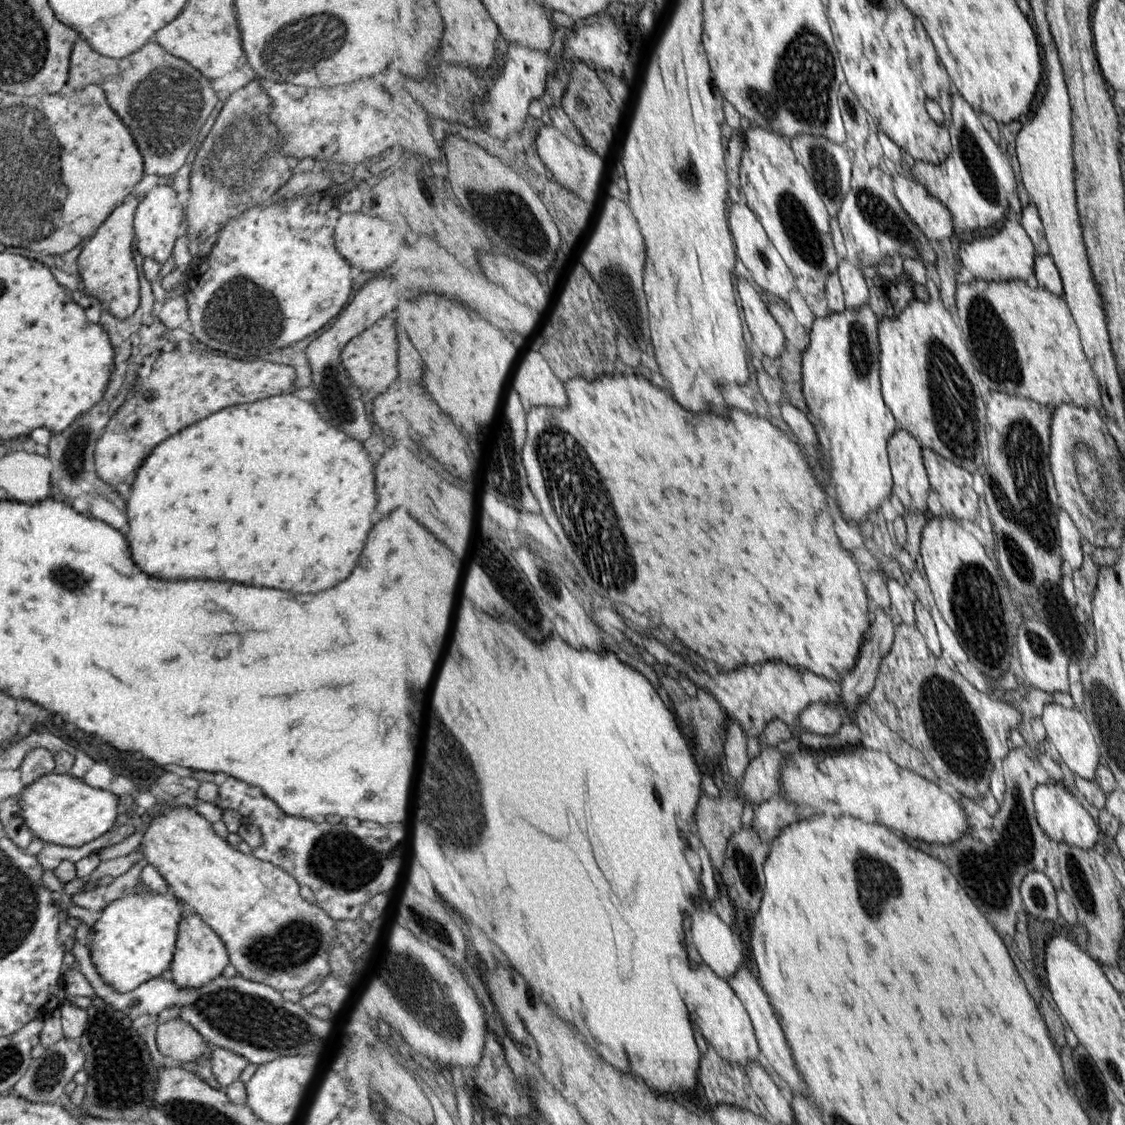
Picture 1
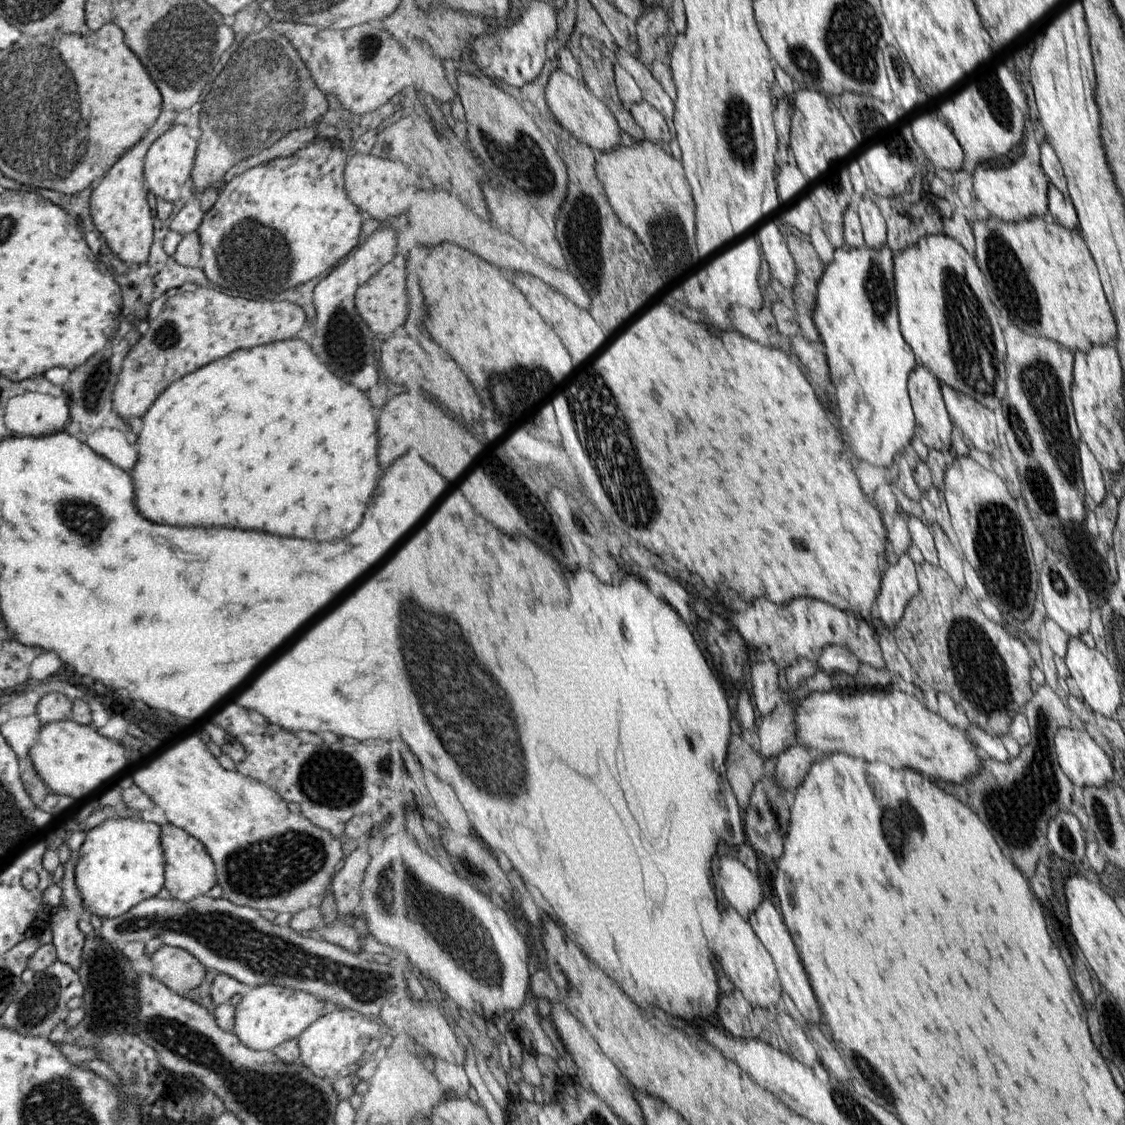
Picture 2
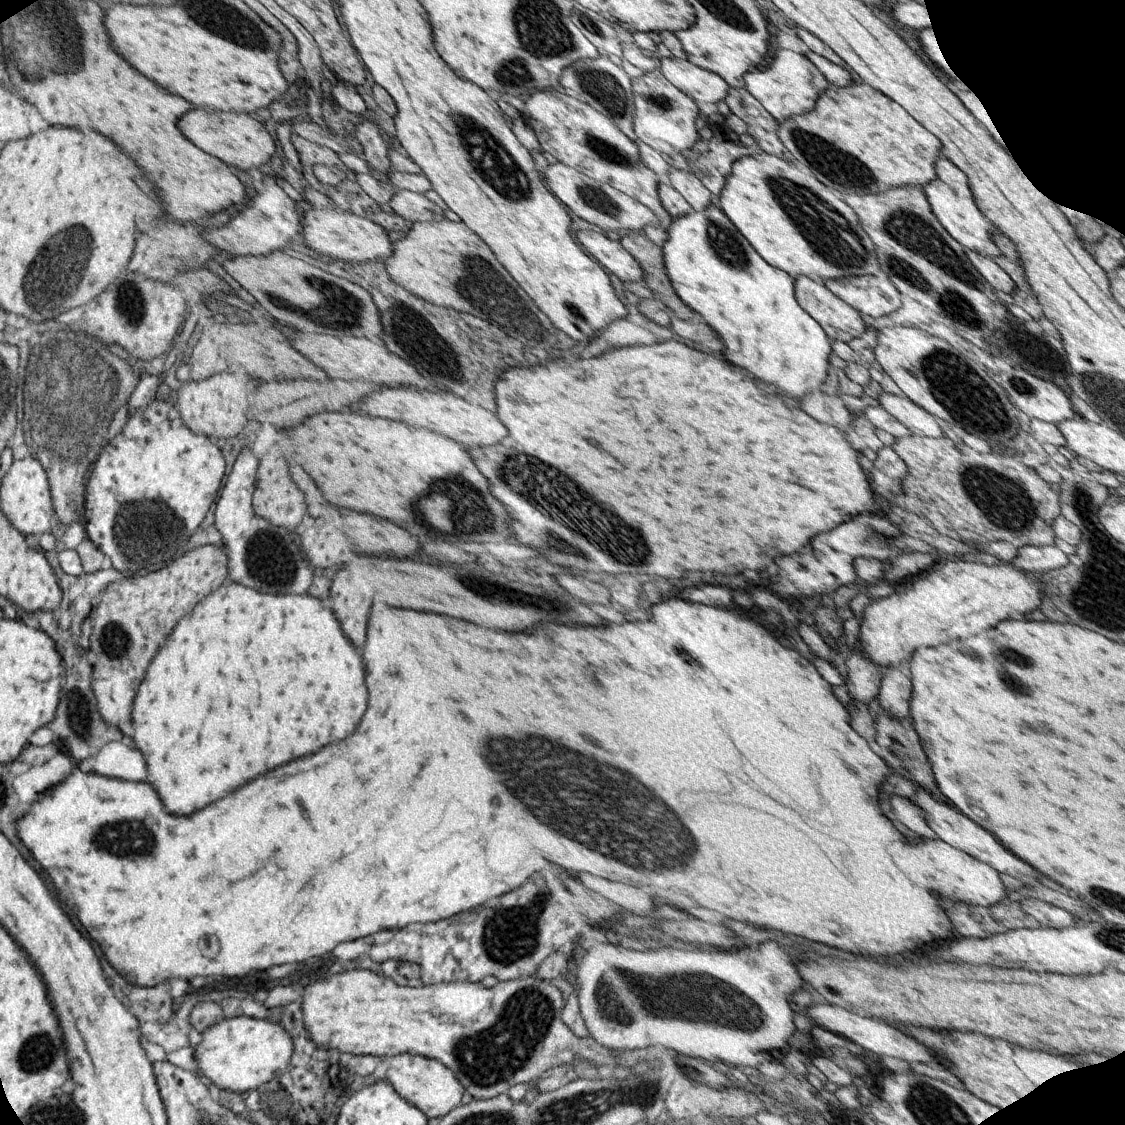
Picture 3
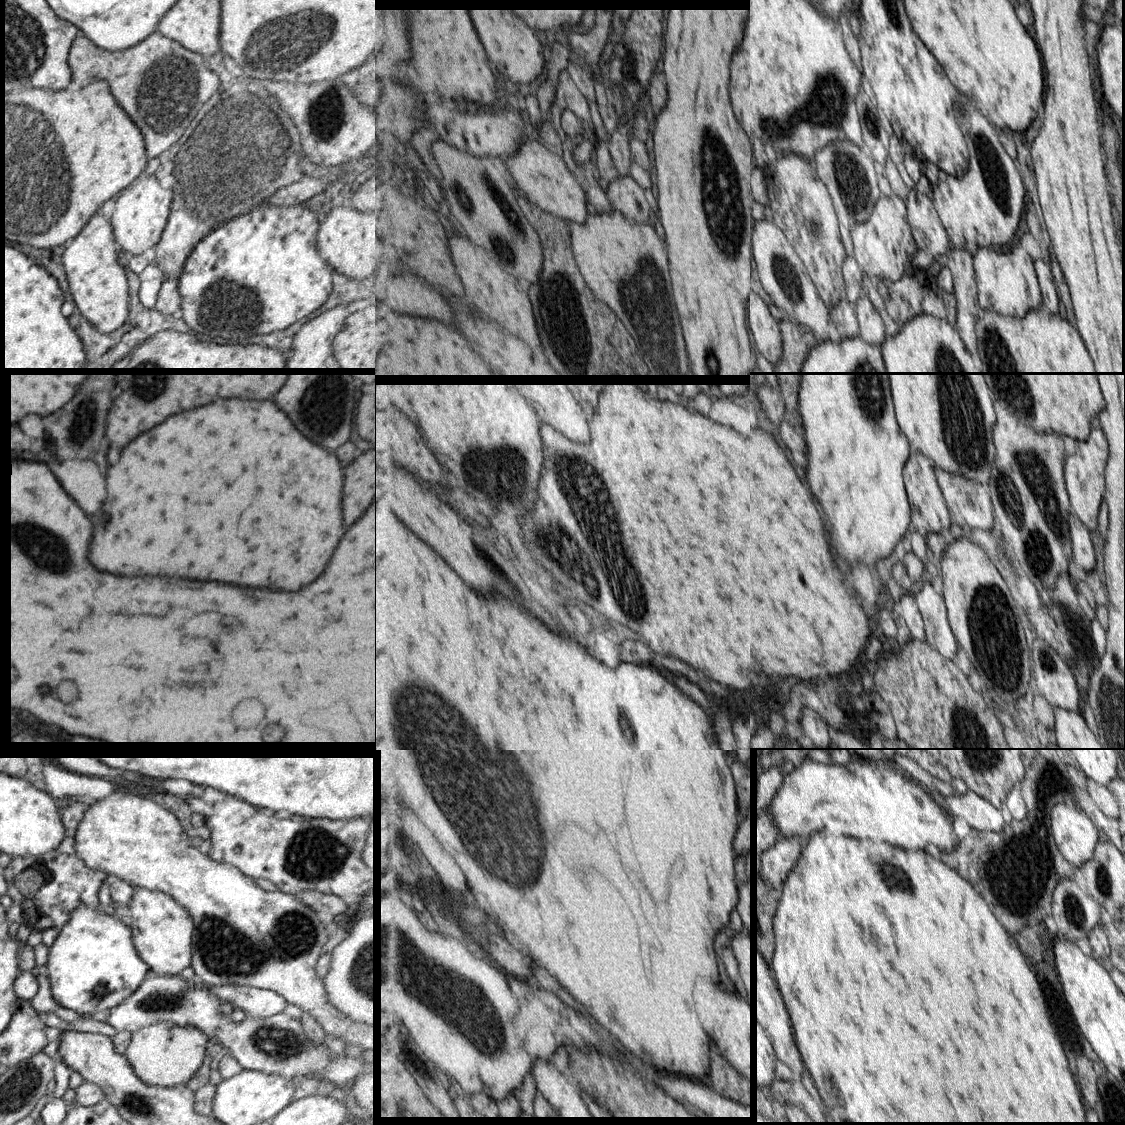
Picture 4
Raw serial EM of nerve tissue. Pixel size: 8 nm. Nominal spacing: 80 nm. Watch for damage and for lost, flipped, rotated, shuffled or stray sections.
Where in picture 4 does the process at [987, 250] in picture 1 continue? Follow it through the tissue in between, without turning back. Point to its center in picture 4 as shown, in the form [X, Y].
[1008, 283]

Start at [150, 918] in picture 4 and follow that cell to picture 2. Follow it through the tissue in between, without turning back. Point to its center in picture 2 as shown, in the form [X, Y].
[189, 870]

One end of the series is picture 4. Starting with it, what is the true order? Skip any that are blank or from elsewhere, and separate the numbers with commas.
4, 3, 2, 1

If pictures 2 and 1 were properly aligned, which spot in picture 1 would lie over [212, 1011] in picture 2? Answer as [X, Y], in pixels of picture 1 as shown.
[218, 1088]

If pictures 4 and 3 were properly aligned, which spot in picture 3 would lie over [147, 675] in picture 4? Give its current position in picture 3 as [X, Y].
[266, 890]

